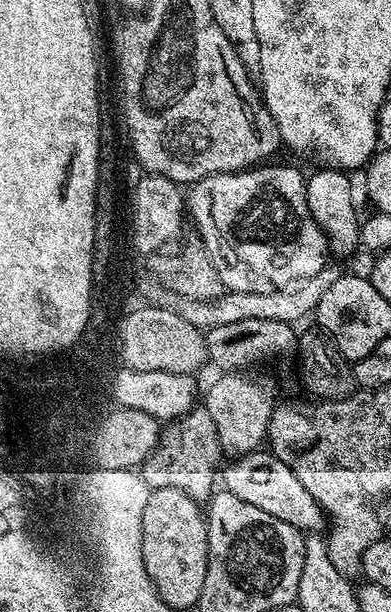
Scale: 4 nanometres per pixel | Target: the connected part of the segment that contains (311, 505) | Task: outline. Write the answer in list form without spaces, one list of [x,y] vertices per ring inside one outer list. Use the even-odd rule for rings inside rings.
[[[257,449],[244,454],[237,461],[230,463],[220,471],[220,483],[225,491],[240,497],[240,501],[248,501],[248,505],[256,505],[256,509],[264,509],[264,513],[272,513],[272,517],[280,517],[280,521],[288,521],[288,525],[297,527],[306,533],[318,533],[324,527],[324,512],[321,505],[296,481],[296,475],[284,465],[274,454],[266,449]]]

